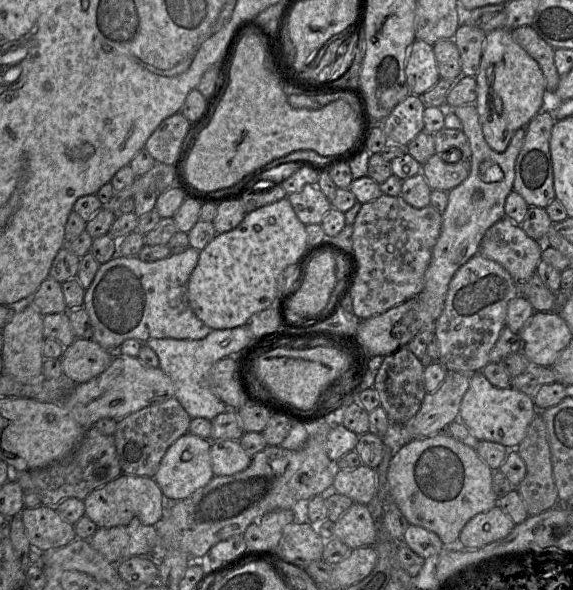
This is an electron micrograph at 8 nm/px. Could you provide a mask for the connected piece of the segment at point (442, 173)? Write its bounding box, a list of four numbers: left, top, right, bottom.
[421,153,470,192]

